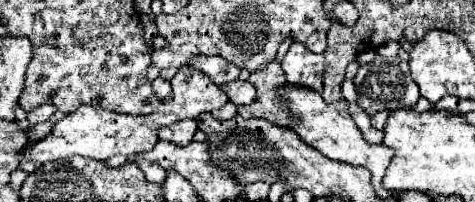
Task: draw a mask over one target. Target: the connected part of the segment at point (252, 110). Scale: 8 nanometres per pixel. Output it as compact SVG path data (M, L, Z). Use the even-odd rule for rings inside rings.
M272 60L264 70L251 73L249 82L252 82L258 90L258 102L242 106L238 114L244 118L264 118L278 126L290 126L290 114L286 114L286 102L278 98L278 86L286 86L286 78L282 74L280 64Z

